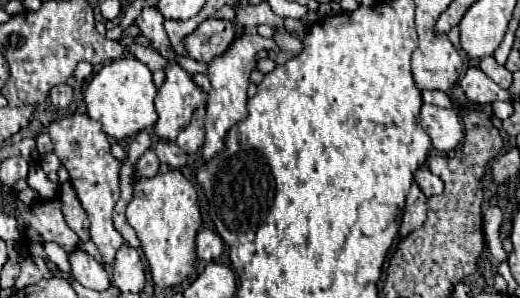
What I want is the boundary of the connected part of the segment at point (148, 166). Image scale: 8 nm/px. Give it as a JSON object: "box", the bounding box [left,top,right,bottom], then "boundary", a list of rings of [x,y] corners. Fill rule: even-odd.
{"box":[136,151,160,177],"boundary":[[[146,151],[146,155],[142,155],[142,159],[138,161],[136,177],[156,175],[156,173],[158,173],[158,167],[160,167],[160,161],[158,161],[158,157],[154,155],[154,151]]]}

